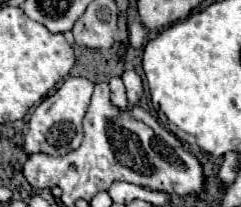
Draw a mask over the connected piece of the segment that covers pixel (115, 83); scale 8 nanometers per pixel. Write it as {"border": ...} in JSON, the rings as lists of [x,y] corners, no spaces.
{"border":[[[114,76],[114,78],[110,78],[110,90],[112,90],[112,102],[116,104],[116,106],[120,106],[122,110],[124,108],[128,108],[130,104],[128,104],[128,98],[126,98],[126,88],[124,88],[124,84],[122,84],[122,80],[120,80],[120,76]]]}

